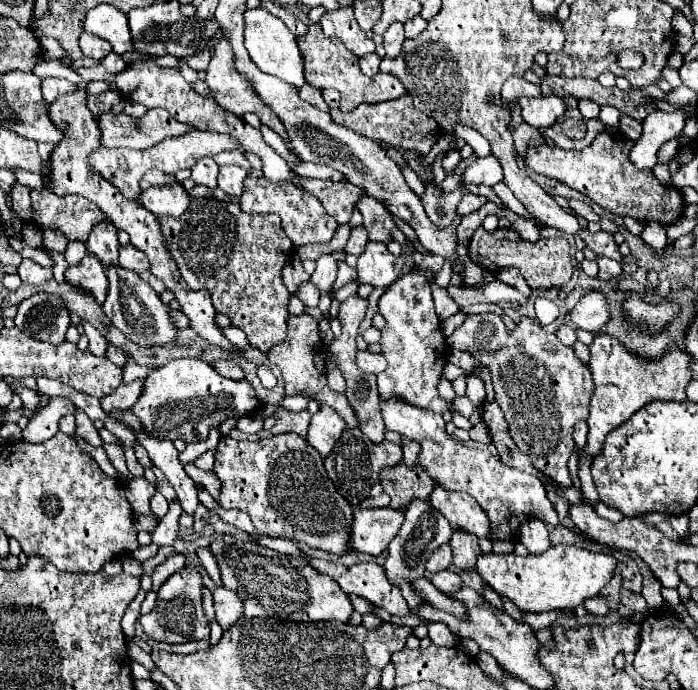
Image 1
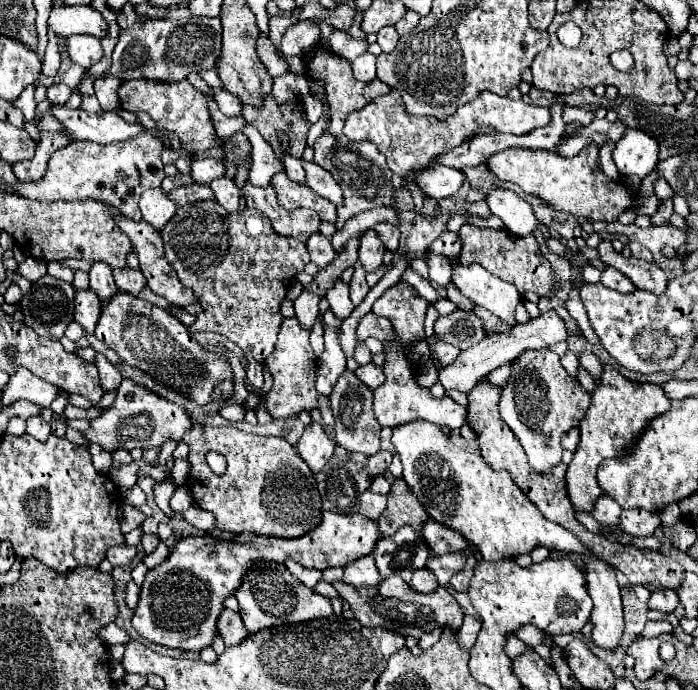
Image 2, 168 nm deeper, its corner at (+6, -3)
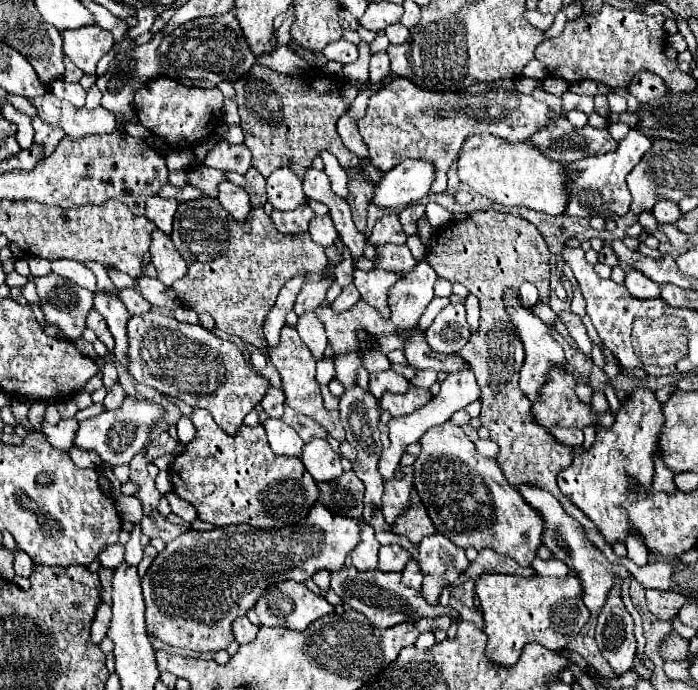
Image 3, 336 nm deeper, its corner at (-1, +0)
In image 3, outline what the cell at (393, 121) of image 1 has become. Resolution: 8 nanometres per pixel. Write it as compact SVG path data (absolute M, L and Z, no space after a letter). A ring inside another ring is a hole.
M396 77L382 91L378 91L378 93L374 93L374 97L370 97L366 115L358 121L358 131L364 139L364 143L368 145L370 159L382 171L390 171L394 165L398 165L400 161L410 159L410 157L412 159L430 159L430 161L434 161L434 165L438 165L438 181L434 183L432 193L444 193L446 191L446 171L460 157L464 141L470 135L490 133L490 135L502 137L506 141L522 143L522 141L528 141L530 135L534 135L536 131L544 129L548 123L550 123L550 107L546 103L536 101L530 95L522 95L520 91L516 91L514 81L510 81L510 79L472 85L470 89L466 89L466 93L460 95L460 93L424 91L424 89L418 89L410 81L406 81L402 77Z

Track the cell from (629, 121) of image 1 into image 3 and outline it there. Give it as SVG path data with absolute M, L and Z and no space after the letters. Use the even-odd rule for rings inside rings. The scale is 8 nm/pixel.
M568 119L550 121L542 133L534 133L530 141L552 161L560 163L572 163L584 157L592 157L594 153L602 155L608 151L614 151L618 143L612 139L608 129L596 129L596 127L574 127Z

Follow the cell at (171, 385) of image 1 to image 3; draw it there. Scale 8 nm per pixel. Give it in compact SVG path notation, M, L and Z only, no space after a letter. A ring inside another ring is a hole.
M126 397L120 409L104 411L98 417L82 421L74 443L82 449L96 451L102 457L102 461L106 461L106 463L124 465L124 463L130 463L136 453L142 451L142 447L148 443L150 433L164 419L164 415L166 415L166 411L162 405L156 405L156 403L146 401L146 399Z

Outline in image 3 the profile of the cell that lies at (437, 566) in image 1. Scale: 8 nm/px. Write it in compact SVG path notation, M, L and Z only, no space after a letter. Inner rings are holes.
M482 549L478 551L476 559L460 573L460 581L466 579L478 579L482 573L514 573L514 575L532 575L534 569L532 567L520 567L514 559L508 559L492 549Z

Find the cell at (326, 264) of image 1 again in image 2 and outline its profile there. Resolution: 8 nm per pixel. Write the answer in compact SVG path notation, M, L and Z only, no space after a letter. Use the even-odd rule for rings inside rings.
M315 232L315 236L309 236L307 240L307 250L311 254L311 262L315 262L321 270L331 264L335 258L335 250L331 246L331 240L325 238L321 232Z

